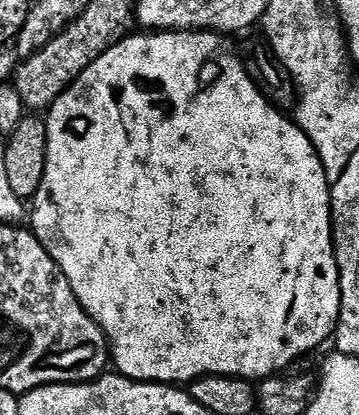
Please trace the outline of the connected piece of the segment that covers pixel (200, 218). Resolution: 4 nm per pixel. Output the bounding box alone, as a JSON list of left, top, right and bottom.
[30,31,340,385]

